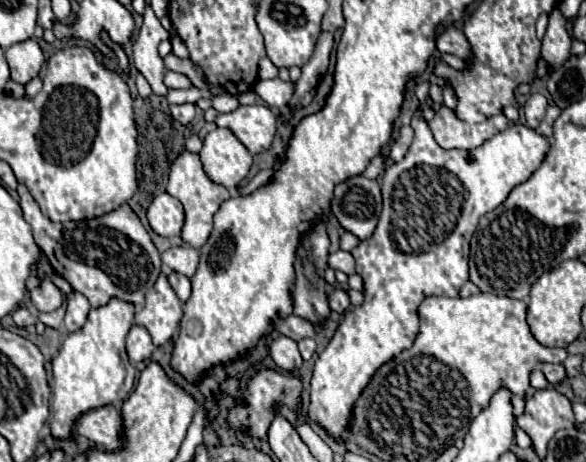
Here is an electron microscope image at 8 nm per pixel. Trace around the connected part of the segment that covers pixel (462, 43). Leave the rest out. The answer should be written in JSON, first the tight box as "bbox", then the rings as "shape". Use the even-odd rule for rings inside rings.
{"bbox":[437,27,471,61],"shape":[[[449,27],[443,35],[439,35],[437,49],[441,53],[451,53],[451,55],[465,59],[465,61],[471,59],[471,45],[469,45],[467,37],[461,31],[457,31],[455,27]]]}

